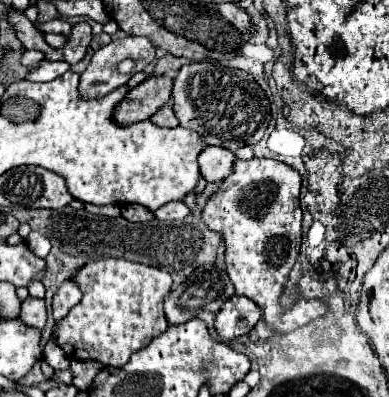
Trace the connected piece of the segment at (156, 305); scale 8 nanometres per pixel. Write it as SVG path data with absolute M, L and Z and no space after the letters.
M102 258L80 268L74 280L84 296L68 312L66 320L56 322L52 330L56 344L68 358L98 360L104 366L124 366L138 348L144 348L154 336L160 336L168 328L162 310L162 300L172 286L168 272L128 260Z

